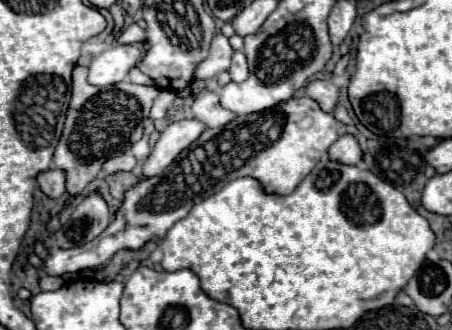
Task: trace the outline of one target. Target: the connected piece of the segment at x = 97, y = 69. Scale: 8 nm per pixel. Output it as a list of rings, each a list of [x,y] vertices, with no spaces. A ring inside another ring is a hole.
[[[116,45],[96,55],[88,67],[88,81],[98,87],[110,87],[128,79],[132,67],[142,59],[142,51],[136,45]]]

